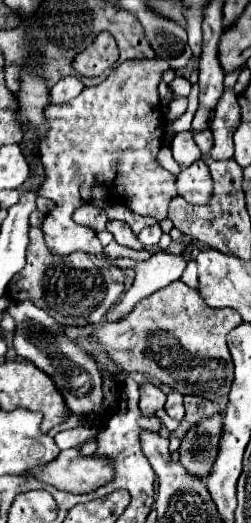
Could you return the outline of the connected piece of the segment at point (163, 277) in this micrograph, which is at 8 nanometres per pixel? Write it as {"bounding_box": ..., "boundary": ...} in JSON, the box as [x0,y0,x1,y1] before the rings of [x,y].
{"bounding_box":[105,250,187,322],"boundary":[[[165,250],[155,252],[147,262],[135,262],[131,258],[107,258],[107,260],[119,268],[131,268],[135,272],[135,280],[133,286],[123,294],[121,302],[105,316],[105,322],[115,322],[123,318],[127,312],[131,312],[131,308],[139,300],[179,280],[187,264],[185,254],[173,254]]]}

